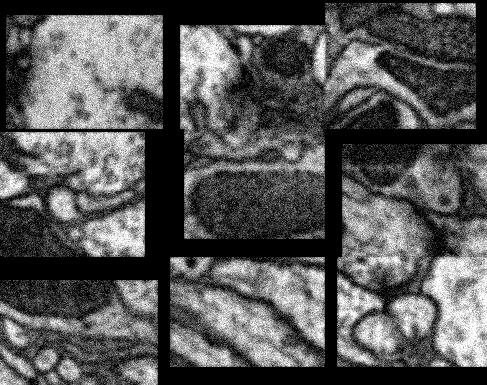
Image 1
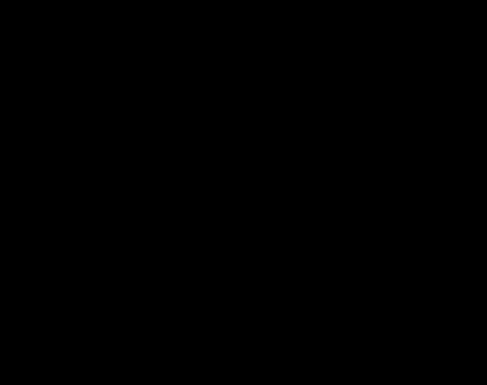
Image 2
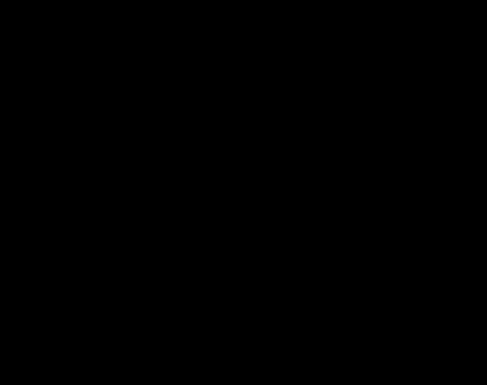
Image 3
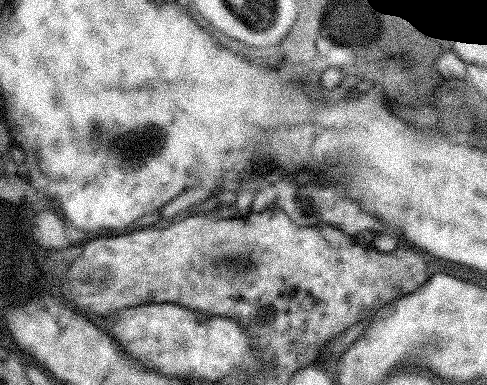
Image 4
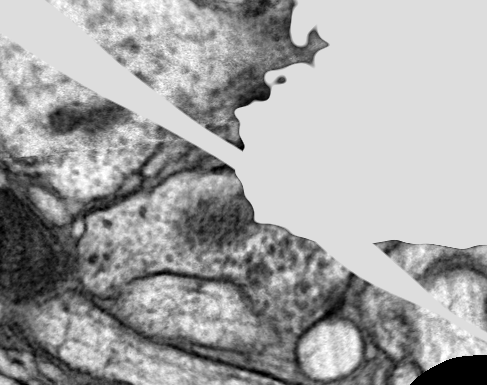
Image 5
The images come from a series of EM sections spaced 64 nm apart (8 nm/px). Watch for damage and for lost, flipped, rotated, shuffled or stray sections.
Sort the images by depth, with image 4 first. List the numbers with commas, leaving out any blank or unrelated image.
4, 5, 1

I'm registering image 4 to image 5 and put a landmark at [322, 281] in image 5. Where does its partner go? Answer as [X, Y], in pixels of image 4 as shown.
[320, 329]

